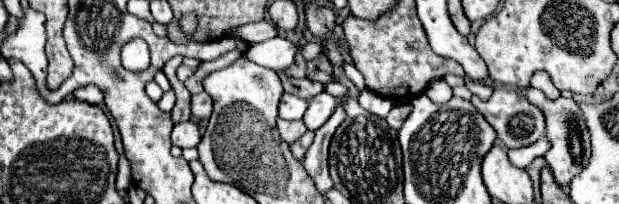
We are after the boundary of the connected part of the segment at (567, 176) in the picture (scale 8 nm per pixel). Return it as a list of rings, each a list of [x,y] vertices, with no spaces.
[[[527,88],[523,94],[529,98],[529,102],[539,106],[543,110],[543,114],[545,114],[545,120],[547,120],[545,136],[551,140],[551,150],[545,154],[545,160],[547,160],[549,168],[553,170],[553,176],[555,176],[557,184],[561,188],[565,188],[587,166],[589,156],[591,156],[589,132],[585,128],[585,122],[581,118],[581,114],[579,114],[579,108],[577,108],[573,98],[557,98],[555,102],[551,102],[535,88]]]

